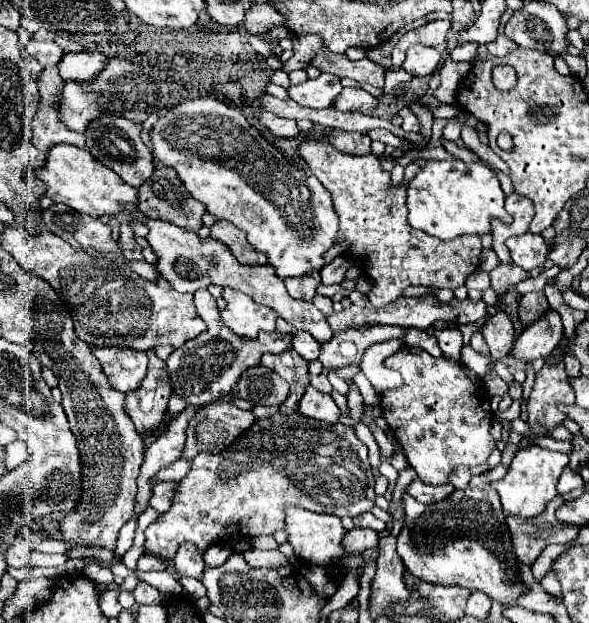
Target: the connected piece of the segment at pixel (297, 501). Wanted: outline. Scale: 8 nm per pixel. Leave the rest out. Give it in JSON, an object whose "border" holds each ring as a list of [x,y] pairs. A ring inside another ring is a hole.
{"border":[[[299,412],[275,414],[257,420],[235,440],[235,460],[211,452],[201,452],[193,458],[191,472],[177,486],[173,506],[145,530],[145,552],[169,562],[183,542],[191,542],[197,550],[205,552],[217,542],[249,540],[263,534],[273,536],[277,530],[285,528],[285,506],[301,506],[339,518],[357,518],[375,506],[373,484],[375,476],[367,458],[367,446],[355,436],[353,426],[319,422]]]}

